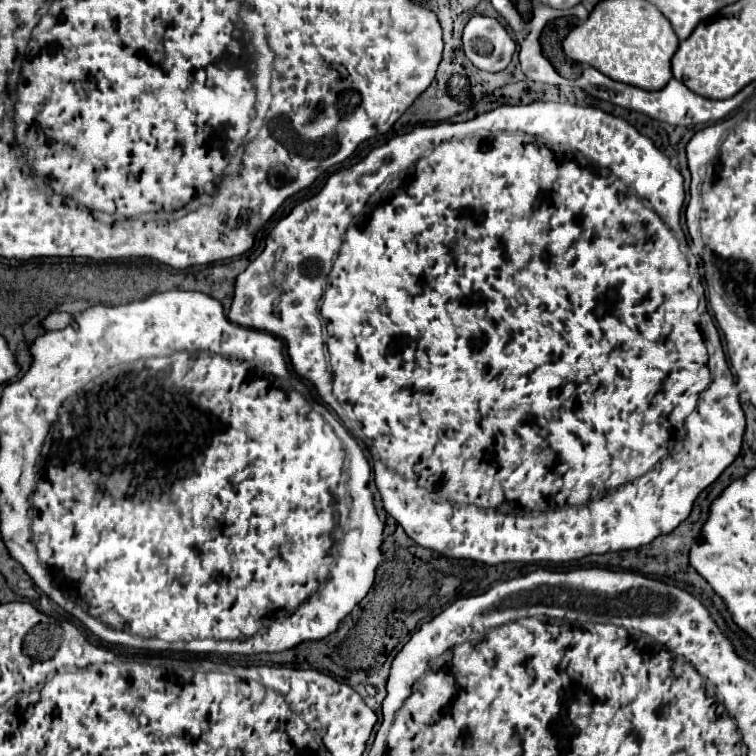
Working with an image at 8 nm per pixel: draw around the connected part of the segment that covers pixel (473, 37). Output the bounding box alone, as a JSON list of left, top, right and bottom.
[462,16,516,72]

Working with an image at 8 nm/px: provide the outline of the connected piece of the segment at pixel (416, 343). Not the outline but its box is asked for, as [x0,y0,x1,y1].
[228,102,746,565]

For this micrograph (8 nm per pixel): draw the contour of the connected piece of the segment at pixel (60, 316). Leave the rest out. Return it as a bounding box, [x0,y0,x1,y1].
[40,312,72,330]

